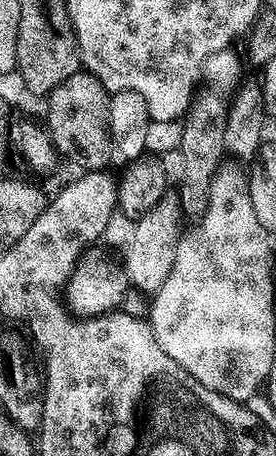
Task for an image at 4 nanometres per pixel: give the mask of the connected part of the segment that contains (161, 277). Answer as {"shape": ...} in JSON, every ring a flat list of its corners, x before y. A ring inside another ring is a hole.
{"shape":[[168,192,157,200,152,208,141,218,135,219,132,235,128,238,128,247,122,253,122,265,128,274,129,283,143,292,155,292,162,288,170,268,174,264,176,245,180,243,182,233,182,211,180,199,175,193]]}

